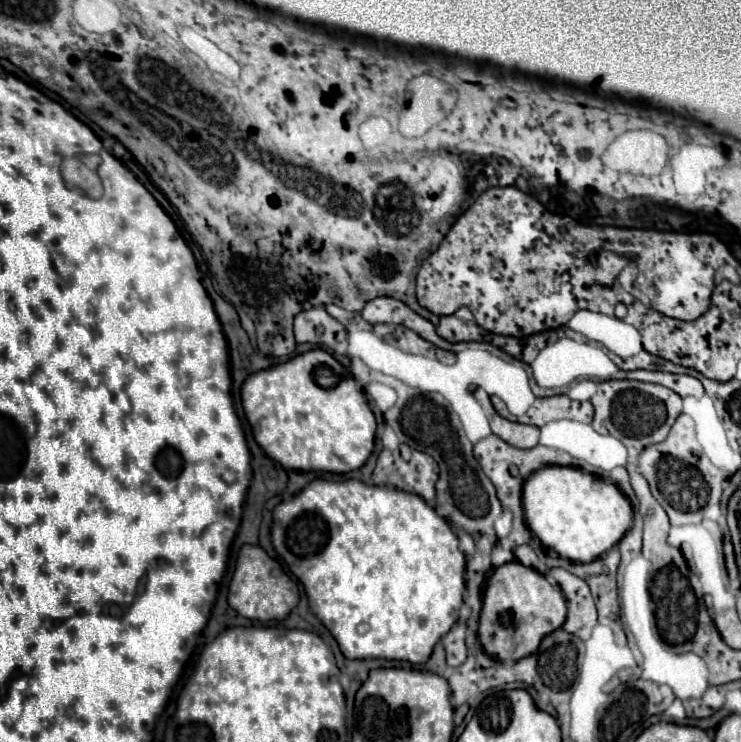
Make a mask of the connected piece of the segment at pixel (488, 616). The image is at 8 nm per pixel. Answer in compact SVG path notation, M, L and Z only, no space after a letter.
M510 561L492 571L482 597L478 619L478 639L484 651L500 661L518 661L534 653L548 633L558 629L566 619L564 593L550 585L542 573L520 561Z

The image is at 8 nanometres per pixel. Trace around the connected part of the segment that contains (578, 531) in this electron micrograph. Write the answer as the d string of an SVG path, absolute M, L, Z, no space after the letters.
M546 465L532 473L524 483L522 507L530 531L542 541L542 545L558 551L574 563L598 559L632 527L632 505L628 497L612 481L578 467Z

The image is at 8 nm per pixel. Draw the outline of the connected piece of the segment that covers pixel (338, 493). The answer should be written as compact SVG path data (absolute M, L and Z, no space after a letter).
M314 479L308 487L304 487L294 499L282 501L272 511L274 523L272 523L272 543L276 553L284 559L288 569L298 577L298 581L304 585L308 603L312 613L326 625L326 629L334 635L334 639L340 645L340 651L346 659L394 659L394 661L410 661L410 663L424 663L428 655L432 653L436 641L450 631L450 627L458 621L460 607L462 607L462 593L464 593L464 571L466 571L466 557L460 551L458 537L450 529L448 521L436 513L434 507L430 507L422 497L416 497L414 493L406 493L394 487L384 485L366 485L358 479L346 479L346 481L326 481L326 479Z

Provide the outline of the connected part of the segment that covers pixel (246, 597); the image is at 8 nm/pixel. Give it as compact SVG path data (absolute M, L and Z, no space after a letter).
M244 545L240 549L236 571L228 591L228 603L240 615L248 619L258 619L258 621L284 619L298 605L298 599L300 599L298 595L300 595L298 585L284 573L278 561L268 557L268 553L260 545Z

